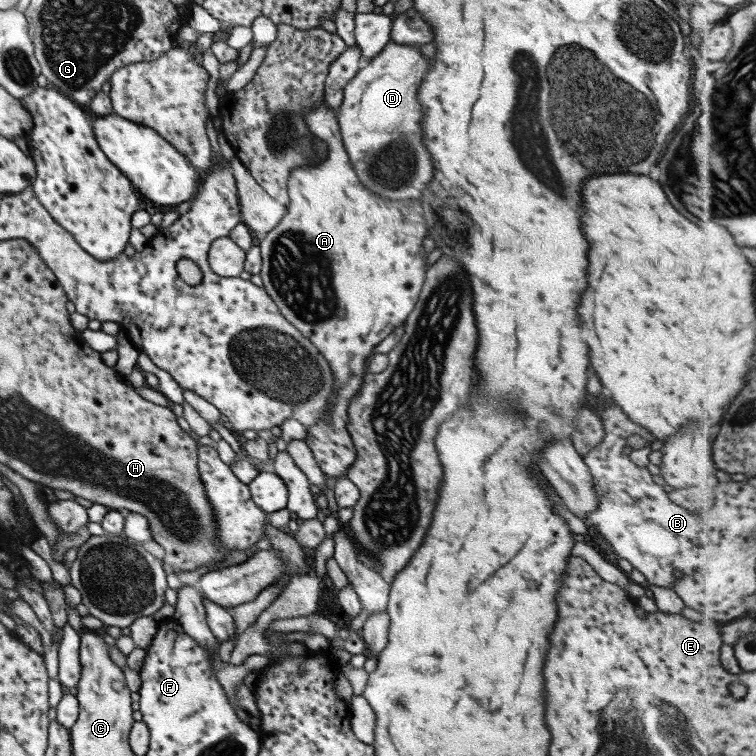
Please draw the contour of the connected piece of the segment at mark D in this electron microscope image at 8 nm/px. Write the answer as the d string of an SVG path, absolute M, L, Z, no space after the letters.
M388 41L343 87L341 105L335 110L343 150L353 165L357 180L365 186L365 190L380 197L394 201L419 199L425 191L424 187L431 181L433 163L425 150L425 144L421 142L421 128L419 128L424 110L417 100L420 82L429 69L429 60L423 57L419 46Z

